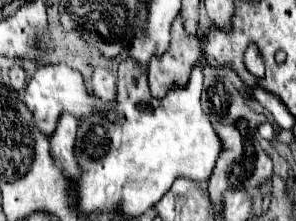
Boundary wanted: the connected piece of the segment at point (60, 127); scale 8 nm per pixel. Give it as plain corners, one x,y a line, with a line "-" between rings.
64,113
58,119
56,131
50,137
50,155
66,177
76,177
78,167
74,161
74,141
76,141
78,119
70,113

